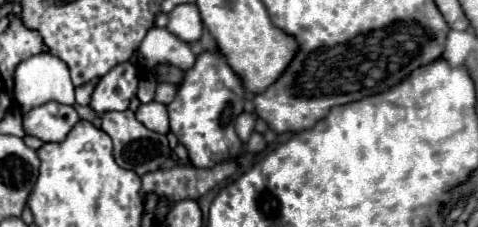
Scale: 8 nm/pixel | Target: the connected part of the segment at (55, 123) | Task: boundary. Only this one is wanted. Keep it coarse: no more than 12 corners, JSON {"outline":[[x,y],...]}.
{"outline":[[47,102],[23,114],[23,130],[61,142],[77,124],[73,106]]}

